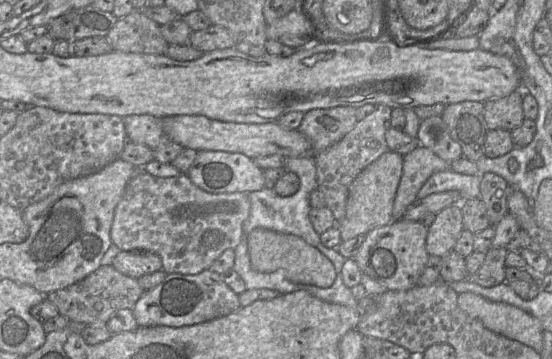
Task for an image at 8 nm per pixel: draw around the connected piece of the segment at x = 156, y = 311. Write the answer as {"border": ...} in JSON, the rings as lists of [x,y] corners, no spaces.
{"border":[[[207,269],[198,274],[167,274],[159,285],[145,291],[131,310],[140,327],[182,327],[227,316],[237,311],[240,307],[239,295],[222,280],[220,274]]]}

